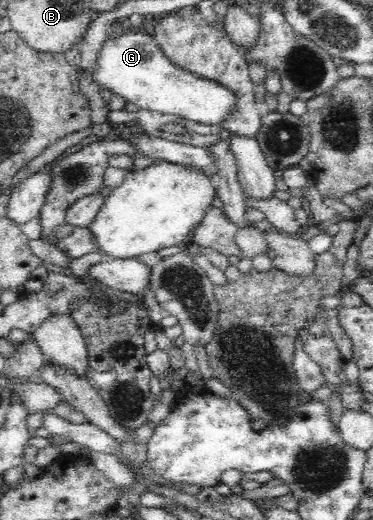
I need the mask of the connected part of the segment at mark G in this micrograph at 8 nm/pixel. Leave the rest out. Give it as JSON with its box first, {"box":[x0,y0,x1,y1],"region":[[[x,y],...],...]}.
{"box":[93,28,237,125],"region":[[[126,28],[122,36],[112,39],[107,36],[94,53],[94,58],[97,71],[93,77],[99,87],[107,87],[139,109],[179,115],[205,125],[217,125],[229,117],[237,105],[233,92],[225,86],[173,64],[161,51],[153,35],[129,32]]]}

